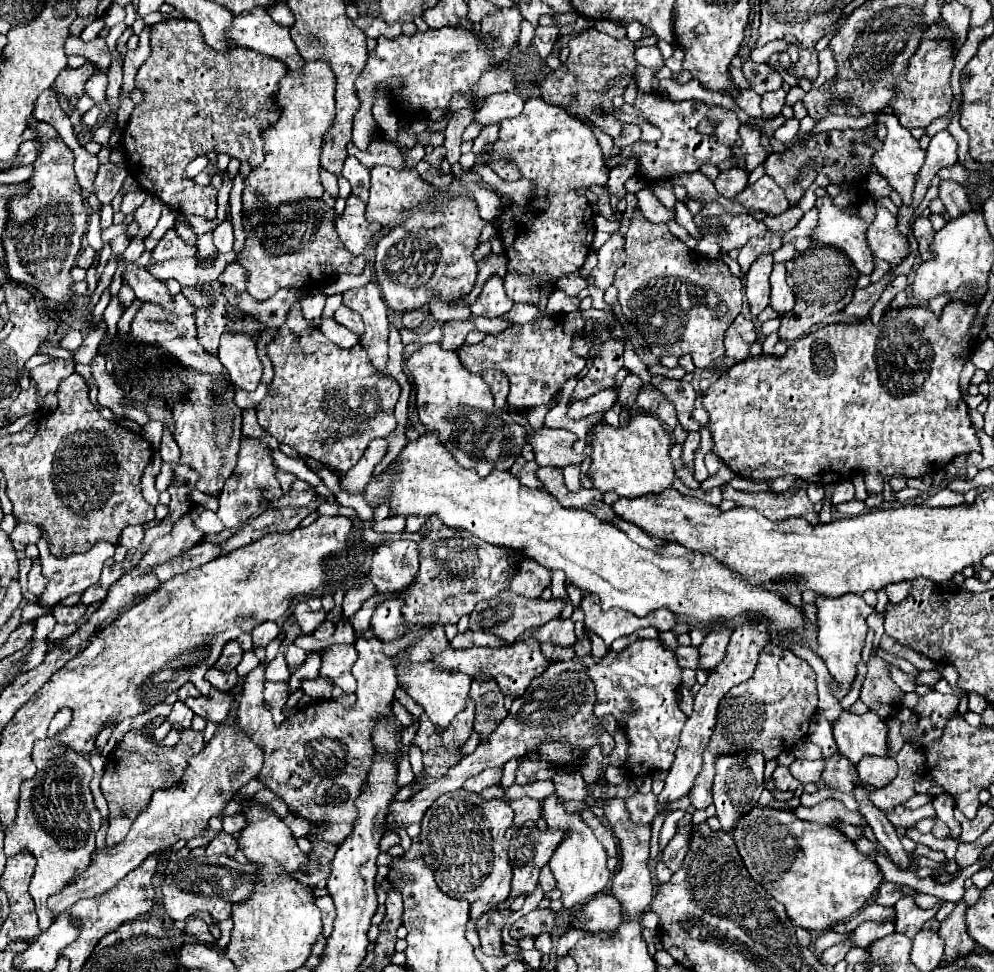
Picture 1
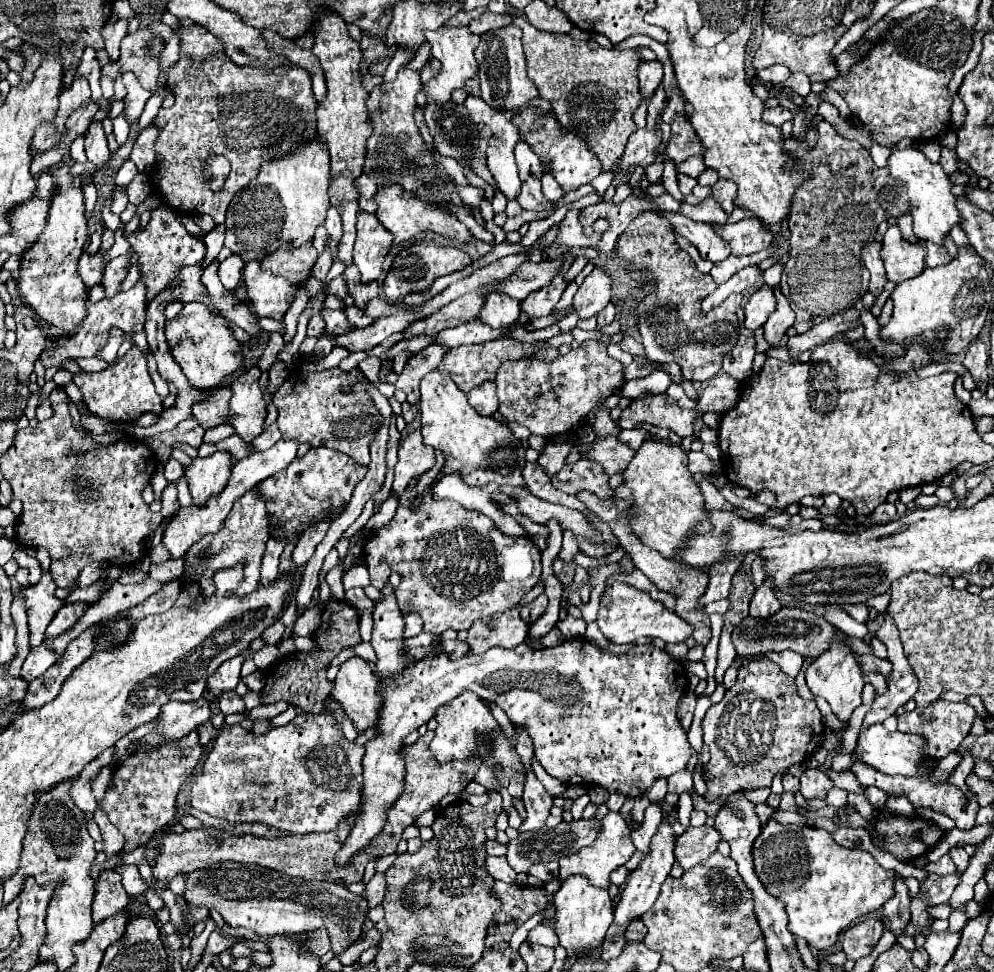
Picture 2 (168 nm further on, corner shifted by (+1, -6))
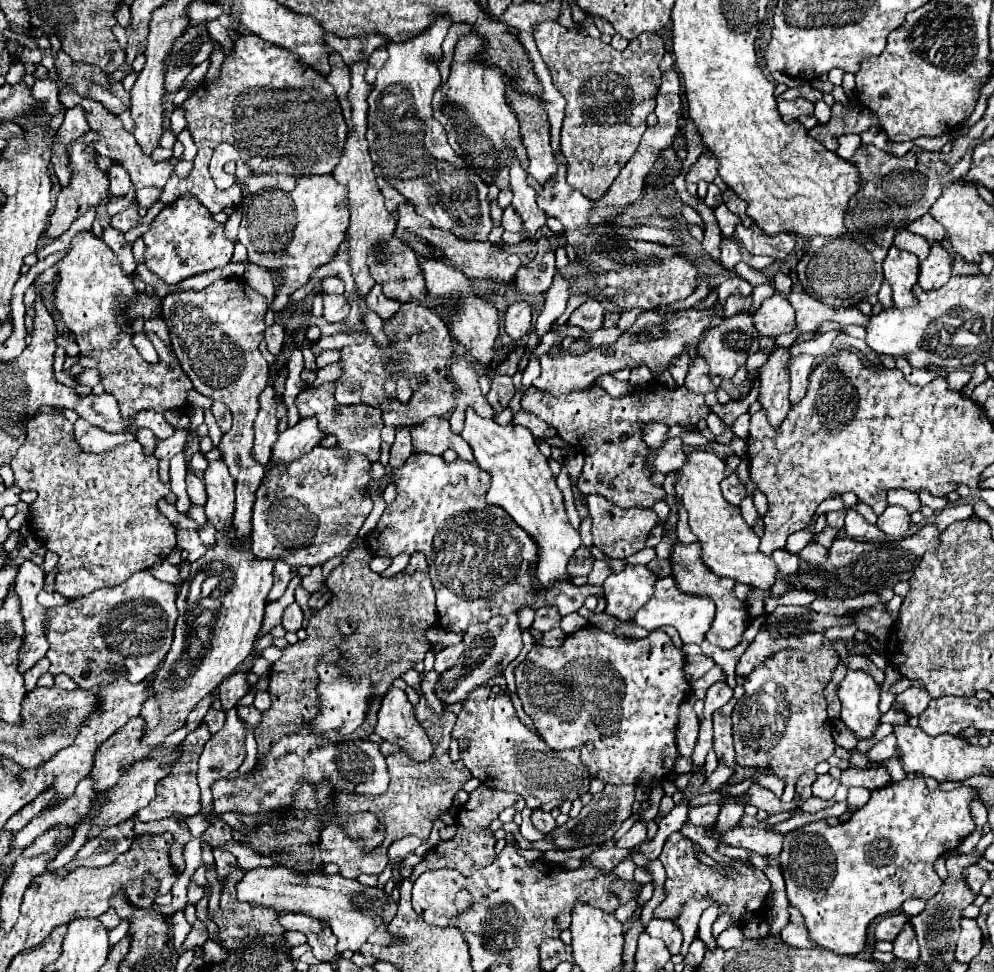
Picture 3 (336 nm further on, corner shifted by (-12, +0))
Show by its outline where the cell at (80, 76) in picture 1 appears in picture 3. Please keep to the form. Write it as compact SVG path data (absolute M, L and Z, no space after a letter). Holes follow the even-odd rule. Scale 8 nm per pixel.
M73 106L65 112L65 120L57 130L57 136L53 140L53 170L59 178L61 186L67 186L69 182L69 160L67 160L67 148L75 140L79 140L83 134L89 132L87 112L81 106Z

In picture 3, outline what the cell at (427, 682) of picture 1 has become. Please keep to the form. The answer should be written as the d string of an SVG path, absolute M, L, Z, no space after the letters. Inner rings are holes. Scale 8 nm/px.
M487 686L469 694L451 736L457 742L467 740L467 748L459 750L459 758L475 778L485 786L521 794L531 810L555 798L575 800L589 790L591 778L579 762L579 750L553 752L537 734L519 722L511 698L507 694L495 694Z

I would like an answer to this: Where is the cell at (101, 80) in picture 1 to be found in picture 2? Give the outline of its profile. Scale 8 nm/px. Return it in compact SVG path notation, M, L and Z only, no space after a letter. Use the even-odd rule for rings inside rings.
M92 122L88 126L88 132L86 132L84 138L86 138L86 156L88 156L88 162L92 162L96 166L96 172L106 170L112 154L110 154L110 148L108 148L102 124L100 122Z

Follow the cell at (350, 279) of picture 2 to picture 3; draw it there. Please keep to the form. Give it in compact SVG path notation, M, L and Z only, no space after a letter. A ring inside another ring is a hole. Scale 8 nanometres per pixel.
M377 284L367 292L365 302L367 302L367 306L369 306L373 312L377 312L377 314L379 314L381 318L385 318L385 320L391 318L391 316L399 310L399 306L401 306L401 302L395 302L395 298L387 298Z

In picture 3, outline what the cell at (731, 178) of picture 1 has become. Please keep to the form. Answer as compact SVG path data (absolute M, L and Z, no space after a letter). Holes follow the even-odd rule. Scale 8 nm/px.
M725 190L723 192L723 202L727 204L727 208L733 212L733 214L737 214L739 218L741 218L741 222L745 224L745 226L749 226L753 220L747 216L747 202L743 202L733 190Z

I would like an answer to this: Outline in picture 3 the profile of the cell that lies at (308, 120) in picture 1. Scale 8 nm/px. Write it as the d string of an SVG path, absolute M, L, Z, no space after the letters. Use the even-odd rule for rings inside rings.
M219 144L213 152L211 164L209 164L211 178L217 182L217 188L226 190L235 182L241 184L245 196L241 204L241 226L239 226L239 242L247 248L249 262L263 266L263 268L283 268L279 286L275 290L275 300L271 308L275 312L283 310L289 302L289 296L301 288L311 274L327 264L339 244L345 240L345 232L349 226L349 210L347 210L347 186L335 182L331 174L321 176L271 176L271 174L255 174L241 158L236 148L231 144Z

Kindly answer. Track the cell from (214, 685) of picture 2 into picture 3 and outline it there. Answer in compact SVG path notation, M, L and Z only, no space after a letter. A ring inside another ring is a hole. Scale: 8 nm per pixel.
M237 670L235 674L231 674L231 678L225 678L219 686L219 698L223 710L233 708L239 702L239 698L243 698L247 692L249 692L249 682L245 670Z

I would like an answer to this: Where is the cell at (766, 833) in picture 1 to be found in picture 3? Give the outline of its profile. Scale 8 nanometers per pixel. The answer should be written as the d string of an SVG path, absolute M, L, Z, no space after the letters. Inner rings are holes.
M907 778L873 790L869 802L857 808L851 820L843 824L829 826L825 820L817 820L787 832L783 838L783 854L777 860L781 862L789 904L803 914L809 938L835 954L855 956L865 948L865 932L873 918L899 910L909 898L929 900L935 896L943 882L935 874L933 862L951 848L957 848L975 830L967 808L973 798L977 798L977 790L973 788L961 786L951 792L929 792L923 778Z

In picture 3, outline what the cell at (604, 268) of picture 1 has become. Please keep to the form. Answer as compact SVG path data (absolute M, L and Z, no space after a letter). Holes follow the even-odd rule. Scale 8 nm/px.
M593 296L571 314L567 324L579 326L579 328L591 332L591 330L599 330L603 326L603 318L605 318L605 306L601 300L597 300Z

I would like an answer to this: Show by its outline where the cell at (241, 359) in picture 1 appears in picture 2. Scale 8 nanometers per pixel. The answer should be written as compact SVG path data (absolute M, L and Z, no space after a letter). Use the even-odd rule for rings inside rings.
M250 368L236 382L230 384L232 398L228 424L246 444L252 444L254 438L264 432L264 420L268 414L264 394L258 386L260 374L262 372L258 368Z

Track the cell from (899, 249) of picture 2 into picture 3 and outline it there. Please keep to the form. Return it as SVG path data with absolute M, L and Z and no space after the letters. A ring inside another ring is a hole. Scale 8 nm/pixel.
M931 244L929 256L919 266L919 278L917 284L925 290L941 288L949 276L951 276L951 254L943 250L941 244Z

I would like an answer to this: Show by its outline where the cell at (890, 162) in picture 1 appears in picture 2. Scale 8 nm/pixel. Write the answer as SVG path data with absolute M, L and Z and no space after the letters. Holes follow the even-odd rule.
M894 148L890 160L888 160L888 170L894 178L904 180L908 188L908 198L912 204L912 218L914 218L914 234L920 240L928 240L934 244L944 244L944 236L954 228L962 224L962 216L958 214L956 208L956 196L952 194L952 180L950 176L942 170L940 164L930 162L920 150L916 148L904 148L898 150Z

